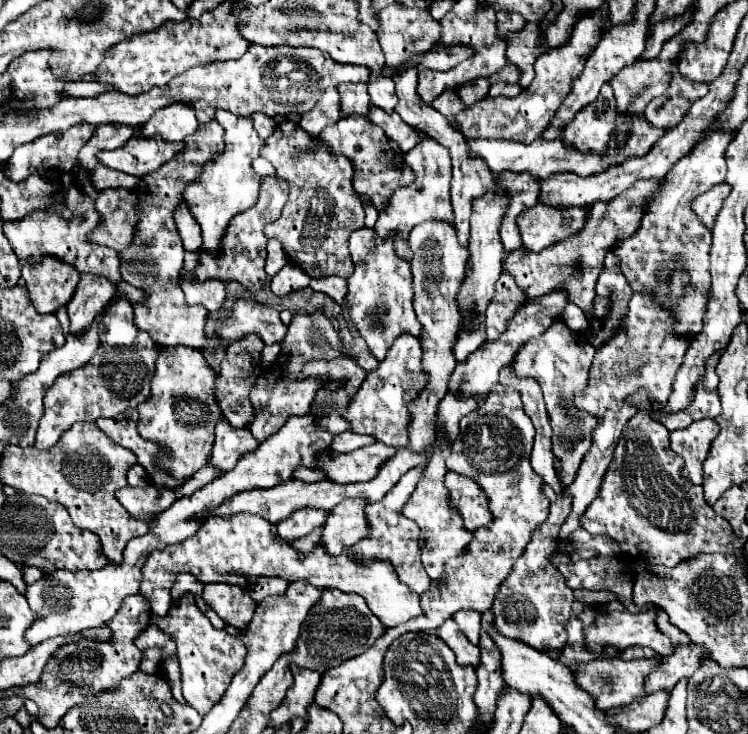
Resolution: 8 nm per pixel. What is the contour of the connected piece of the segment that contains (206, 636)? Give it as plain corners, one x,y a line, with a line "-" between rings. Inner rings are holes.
184,594
178,608
172,608
166,618
158,620
152,616
152,622
172,636
178,646
180,670
182,670
182,694
186,704
198,712
210,712
214,704
224,696
232,676
242,668
246,658
246,648
238,636
226,636
224,630
216,630
210,620
198,610
192,600
194,596

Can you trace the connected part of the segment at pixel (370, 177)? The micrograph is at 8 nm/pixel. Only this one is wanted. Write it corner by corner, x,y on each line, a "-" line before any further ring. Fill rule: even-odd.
346,116
346,118
338,120
336,124
326,126
320,132
318,142
328,146
330,152
344,154
346,158
352,160
352,164
356,164
356,186
354,186
354,190
358,194
368,194
372,198
374,206
380,212
386,208
388,198
394,192
394,188
412,184
412,180
414,180
414,174
410,172
410,168
406,168
406,164
404,164
402,172
394,172
390,168
392,152
388,148
386,136
384,136
384,132
378,126
374,126
374,122
368,116

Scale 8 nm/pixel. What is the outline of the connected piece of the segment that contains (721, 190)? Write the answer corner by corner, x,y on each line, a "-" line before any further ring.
720,182
716,184
714,188
710,188
708,192
700,194
694,204
692,204
692,210
694,214
702,220
702,224
706,224
706,228
712,230
714,226
714,220
716,220
716,214
718,210
722,208
722,200
730,194
730,184
728,182

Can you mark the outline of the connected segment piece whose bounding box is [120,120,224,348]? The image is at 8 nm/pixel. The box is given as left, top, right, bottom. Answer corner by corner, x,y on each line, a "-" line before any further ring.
216,120
208,122
206,126
200,124
198,132
194,132
194,136
188,136
184,144
186,150
180,152
174,160
170,160
170,164
164,164
162,168
158,168
158,172
150,172
150,176
142,176
142,182
136,188
144,204
136,234
136,246
140,246
136,252
142,252
142,260
122,260
120,272
128,284
134,284
136,288
146,288
146,292
150,292
150,300
146,300
142,308
134,310
134,324
140,330
148,332
150,338
160,346
186,344
192,348
204,348
208,344
204,330
208,318
206,308
187,304
184,292
178,288
178,282
170,284
170,280
178,280
176,276
184,264
184,248
176,230
174,210
184,202
182,192
186,184
194,182
202,174
204,162
224,152
224,128

